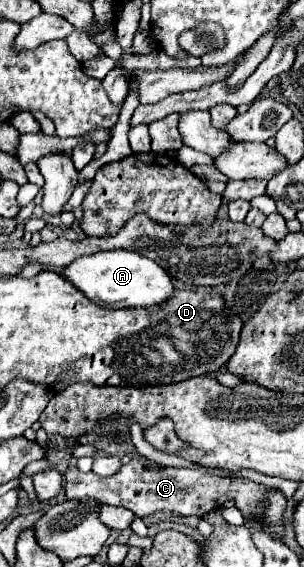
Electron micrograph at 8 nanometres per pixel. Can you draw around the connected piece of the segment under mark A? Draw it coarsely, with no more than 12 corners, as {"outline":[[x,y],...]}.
{"outline":[[131,250],[81,256],[63,278],[103,308],[173,294],[157,262]]}

